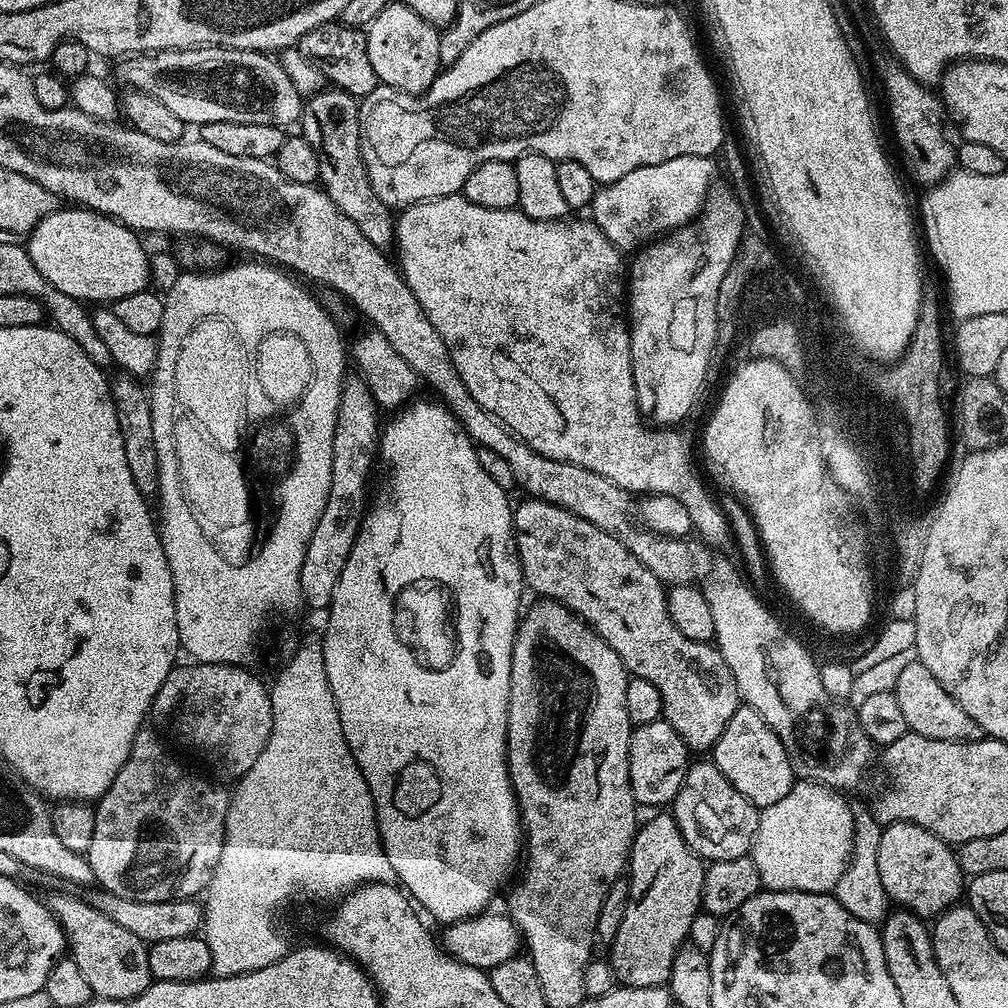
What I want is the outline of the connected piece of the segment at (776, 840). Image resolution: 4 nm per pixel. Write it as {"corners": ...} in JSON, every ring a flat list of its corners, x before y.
{"corners":[[811,778,797,779,790,794,760,813,758,830,752,843,751,857,760,875,761,885,773,892,827,892,835,889,852,857,855,841,853,805,848,805,837,789,829,788]]}

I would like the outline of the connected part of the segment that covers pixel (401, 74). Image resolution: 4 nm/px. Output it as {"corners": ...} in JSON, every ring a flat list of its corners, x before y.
{"corners":[[394,2,366,28,368,57,380,84,389,84,403,92,423,94,442,71,441,33,407,2]]}

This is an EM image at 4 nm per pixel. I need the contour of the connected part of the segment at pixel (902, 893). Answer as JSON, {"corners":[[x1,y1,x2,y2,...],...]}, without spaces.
{"corners":[[890,824,883,829,881,848,878,850,878,869,891,903,921,918,935,918,948,911,959,901,956,899,959,896,961,899,966,892,966,877,960,868,960,857,953,845,917,824]]}

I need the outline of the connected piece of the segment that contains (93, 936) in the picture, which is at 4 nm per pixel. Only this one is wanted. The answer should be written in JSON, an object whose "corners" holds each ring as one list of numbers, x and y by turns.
{"corners":[[56,896,50,901,50,907,53,916,64,928,67,943,70,945,70,959,78,966,78,970,82,970,82,978,86,978,86,982,90,982,93,997,102,1000,127,1001,135,1000,147,992,149,984,154,980,148,957,149,945,139,940,134,934,130,934,130,930,118,926,118,922,106,918,85,899,82,901,74,896]]}

